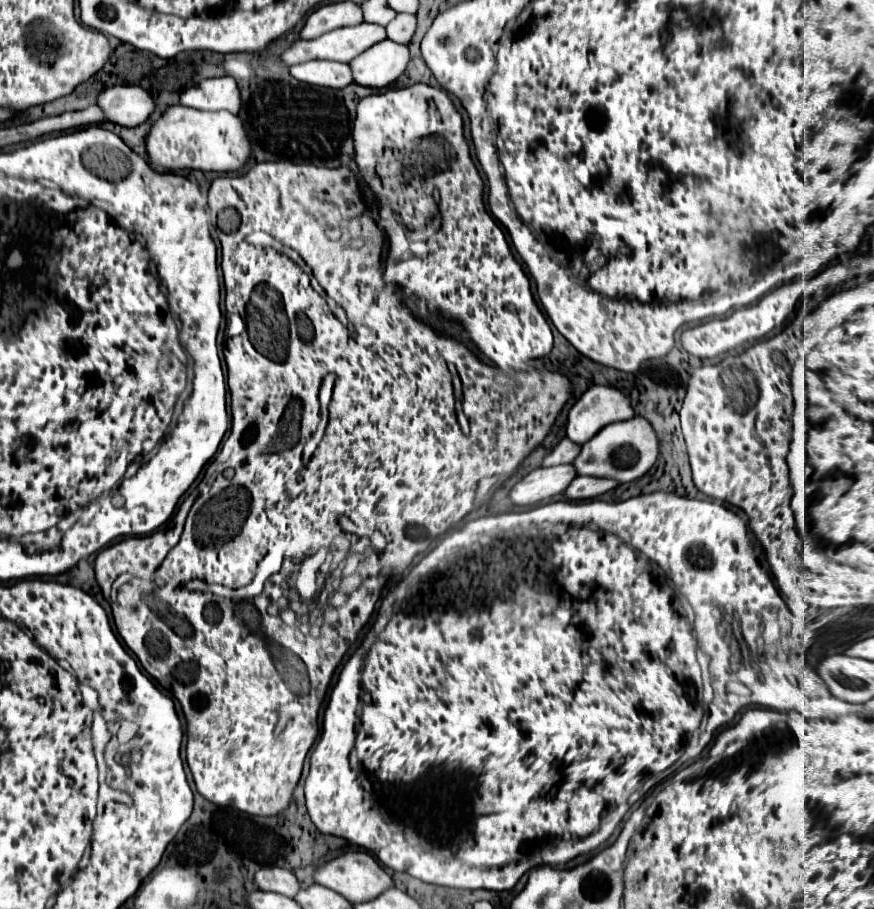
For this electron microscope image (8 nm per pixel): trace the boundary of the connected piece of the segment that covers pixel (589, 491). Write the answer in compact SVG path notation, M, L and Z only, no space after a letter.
M578 476L568 488L566 488L566 496L570 500L588 500L588 498L596 498L612 488L616 488L618 482L610 480L610 478L592 478L592 476Z

